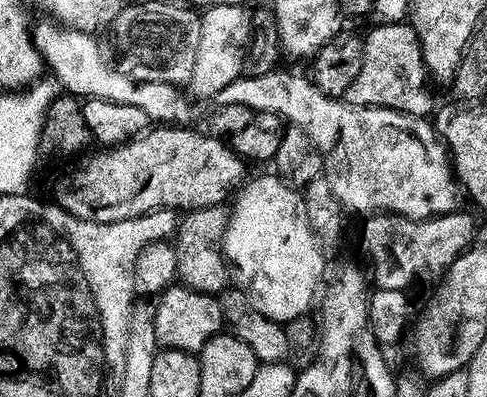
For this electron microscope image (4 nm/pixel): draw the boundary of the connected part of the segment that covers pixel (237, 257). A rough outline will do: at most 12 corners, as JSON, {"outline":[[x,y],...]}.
{"outline":[[277,174],[237,193],[225,256],[283,326],[311,315],[327,253]]}

